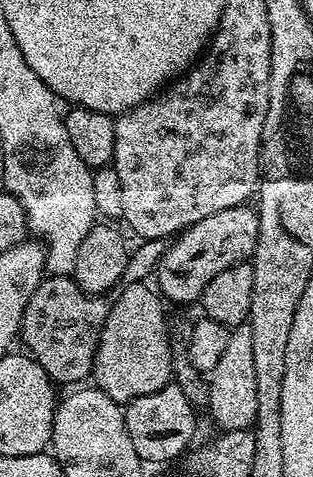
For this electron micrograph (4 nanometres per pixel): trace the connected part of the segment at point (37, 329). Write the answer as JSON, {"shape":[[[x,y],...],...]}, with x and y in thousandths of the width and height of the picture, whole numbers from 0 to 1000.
{"shape":[[[160,581],[134,587],[131,600],[99,618],[86,644],[67,662],[67,694],[61,700],[64,721],[86,734],[93,746],[109,748],[150,778],[157,797],[185,809],[246,811],[288,797],[297,780],[297,755],[310,721],[329,694],[329,677],[342,677],[348,658],[351,625],[335,618],[304,614],[268,614],[246,600],[246,591],[230,581]]]}

